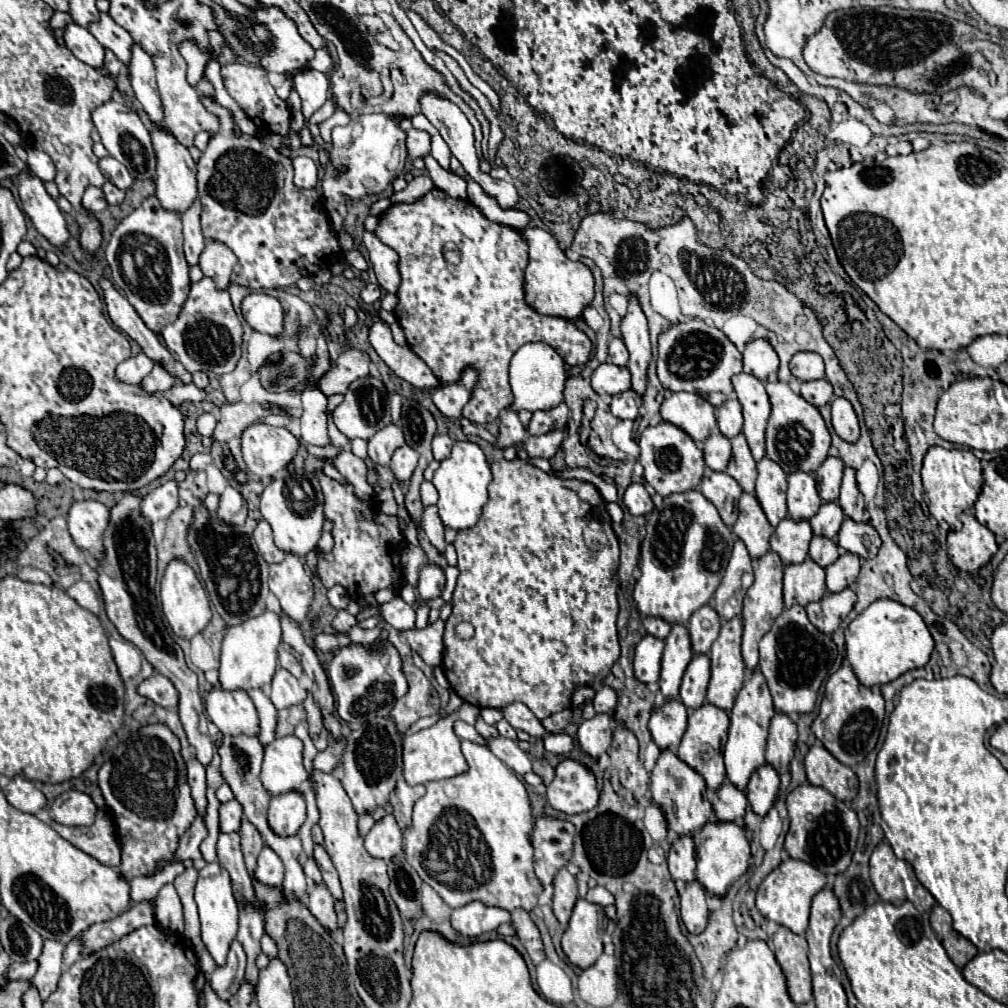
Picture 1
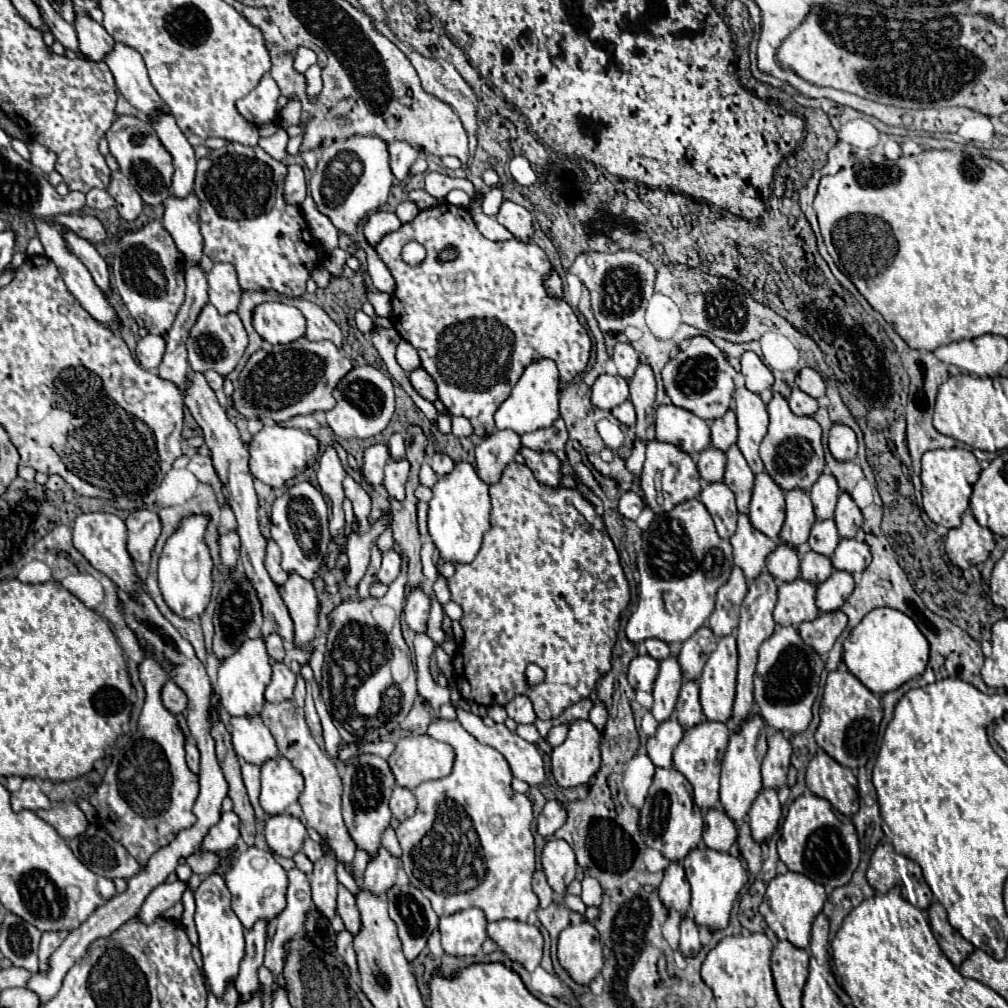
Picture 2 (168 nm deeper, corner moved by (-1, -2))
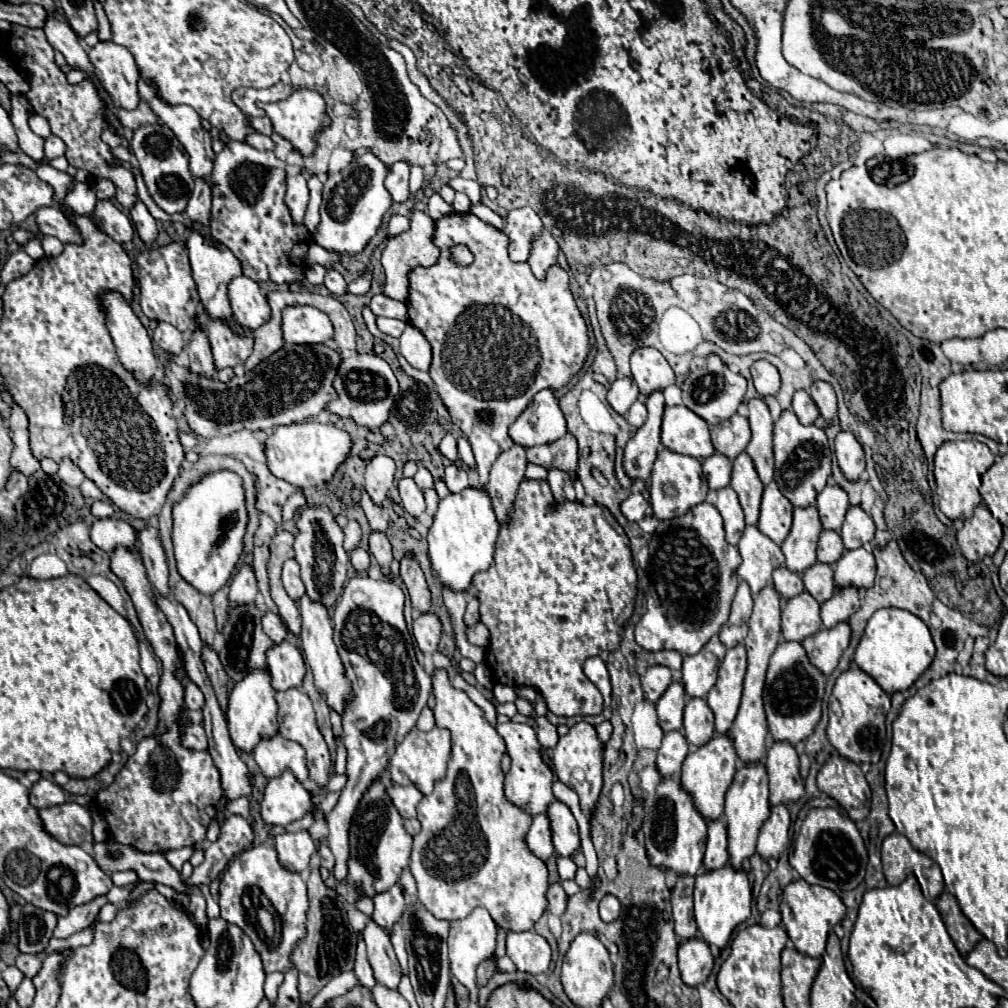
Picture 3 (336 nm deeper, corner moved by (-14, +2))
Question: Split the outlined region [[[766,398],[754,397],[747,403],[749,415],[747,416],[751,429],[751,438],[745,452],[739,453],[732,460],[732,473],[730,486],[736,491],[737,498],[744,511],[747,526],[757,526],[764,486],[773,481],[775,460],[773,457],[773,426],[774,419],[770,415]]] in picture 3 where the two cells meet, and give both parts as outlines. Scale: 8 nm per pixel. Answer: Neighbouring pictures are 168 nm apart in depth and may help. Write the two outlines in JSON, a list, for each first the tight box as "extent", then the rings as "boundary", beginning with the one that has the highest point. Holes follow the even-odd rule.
[{"extent":[745,397,775,485],"boundary":[[[754,397],[747,403],[747,416],[751,429],[751,438],[745,452],[750,455],[757,474],[764,485],[773,481],[775,460],[773,457],[774,419],[770,415],[766,398]]]},{"extent":[729,452,764,526],"boundary":[[[746,452],[739,453],[732,460],[729,487],[736,491],[737,498],[739,498],[740,505],[744,511],[747,526],[757,526],[758,524],[764,486],[750,455]]]}]

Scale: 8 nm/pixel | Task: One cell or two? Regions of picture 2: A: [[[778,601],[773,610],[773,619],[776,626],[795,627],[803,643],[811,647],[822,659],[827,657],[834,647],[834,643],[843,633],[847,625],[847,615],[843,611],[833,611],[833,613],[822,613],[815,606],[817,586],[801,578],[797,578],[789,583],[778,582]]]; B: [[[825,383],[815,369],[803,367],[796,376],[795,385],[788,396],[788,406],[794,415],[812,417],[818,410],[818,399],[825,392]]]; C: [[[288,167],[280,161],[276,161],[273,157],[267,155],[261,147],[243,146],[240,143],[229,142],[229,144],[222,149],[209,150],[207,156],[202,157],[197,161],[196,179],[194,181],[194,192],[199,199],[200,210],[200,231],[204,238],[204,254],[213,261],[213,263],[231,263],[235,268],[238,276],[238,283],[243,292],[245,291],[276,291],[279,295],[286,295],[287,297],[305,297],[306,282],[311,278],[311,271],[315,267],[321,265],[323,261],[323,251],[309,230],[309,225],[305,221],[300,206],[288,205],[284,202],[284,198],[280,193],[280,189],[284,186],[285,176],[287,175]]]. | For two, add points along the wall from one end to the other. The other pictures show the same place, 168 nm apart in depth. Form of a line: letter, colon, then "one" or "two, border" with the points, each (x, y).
A: two, border (820, 612), (812, 621), (803, 622), (798, 628)
B: two, border (794, 385), (806, 392), (817, 399)
C: one

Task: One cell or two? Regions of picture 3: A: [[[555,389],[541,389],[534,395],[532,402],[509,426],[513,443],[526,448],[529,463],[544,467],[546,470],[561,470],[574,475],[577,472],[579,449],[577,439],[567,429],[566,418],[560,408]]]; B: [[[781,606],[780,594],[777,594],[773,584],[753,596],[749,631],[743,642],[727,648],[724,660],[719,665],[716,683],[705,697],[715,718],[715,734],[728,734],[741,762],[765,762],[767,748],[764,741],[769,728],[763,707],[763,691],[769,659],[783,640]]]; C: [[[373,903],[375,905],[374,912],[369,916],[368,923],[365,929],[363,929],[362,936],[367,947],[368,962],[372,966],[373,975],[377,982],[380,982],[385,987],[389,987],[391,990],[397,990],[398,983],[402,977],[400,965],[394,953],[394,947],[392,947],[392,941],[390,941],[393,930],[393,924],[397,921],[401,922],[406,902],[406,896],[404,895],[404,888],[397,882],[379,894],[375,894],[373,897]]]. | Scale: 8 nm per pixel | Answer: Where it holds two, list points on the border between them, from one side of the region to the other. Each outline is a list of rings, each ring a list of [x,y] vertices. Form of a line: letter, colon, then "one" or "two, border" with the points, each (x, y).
A: two, border (568, 432), (554, 441), (526, 448)
B: two, border (743, 641), (746, 651), (746, 670), (743, 677), (742, 694), (737, 712), (727, 733)
C: two, border (370, 916), (380, 925), (389, 933)

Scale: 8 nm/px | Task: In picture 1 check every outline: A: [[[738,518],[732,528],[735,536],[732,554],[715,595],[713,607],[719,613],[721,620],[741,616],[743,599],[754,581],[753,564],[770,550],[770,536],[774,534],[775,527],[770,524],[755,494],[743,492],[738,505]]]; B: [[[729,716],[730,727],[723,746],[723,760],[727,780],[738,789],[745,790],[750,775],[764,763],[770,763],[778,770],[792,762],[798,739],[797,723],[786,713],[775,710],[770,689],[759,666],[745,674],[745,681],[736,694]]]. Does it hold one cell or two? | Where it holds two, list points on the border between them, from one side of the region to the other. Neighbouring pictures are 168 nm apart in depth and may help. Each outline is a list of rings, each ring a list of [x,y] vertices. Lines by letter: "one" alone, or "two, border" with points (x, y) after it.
A: two, border (735, 538), (738, 537), (744, 543), (747, 553), (755, 561)
B: two, border (776, 710), (769, 721), (766, 737), (764, 757), (767, 762)

